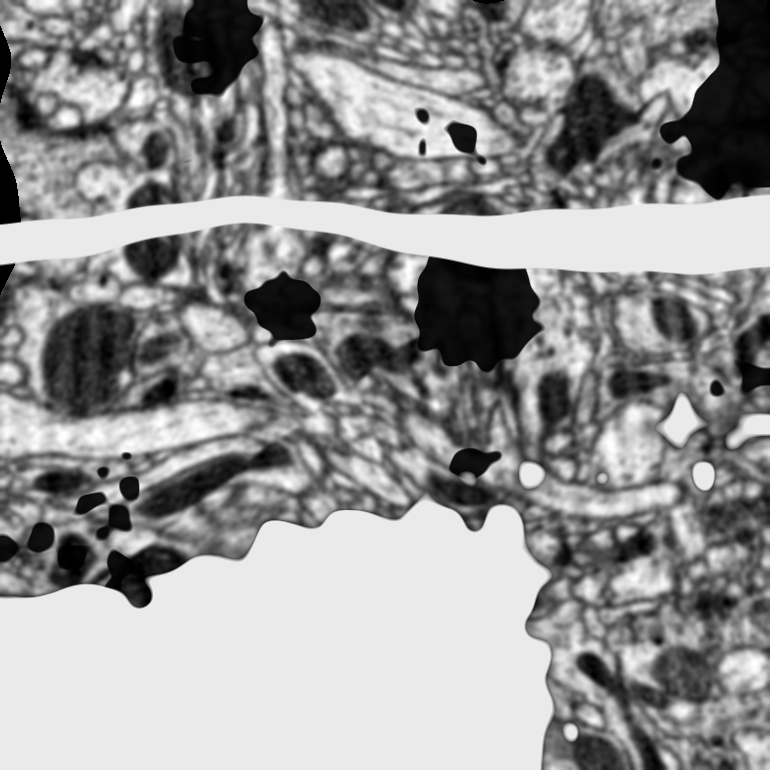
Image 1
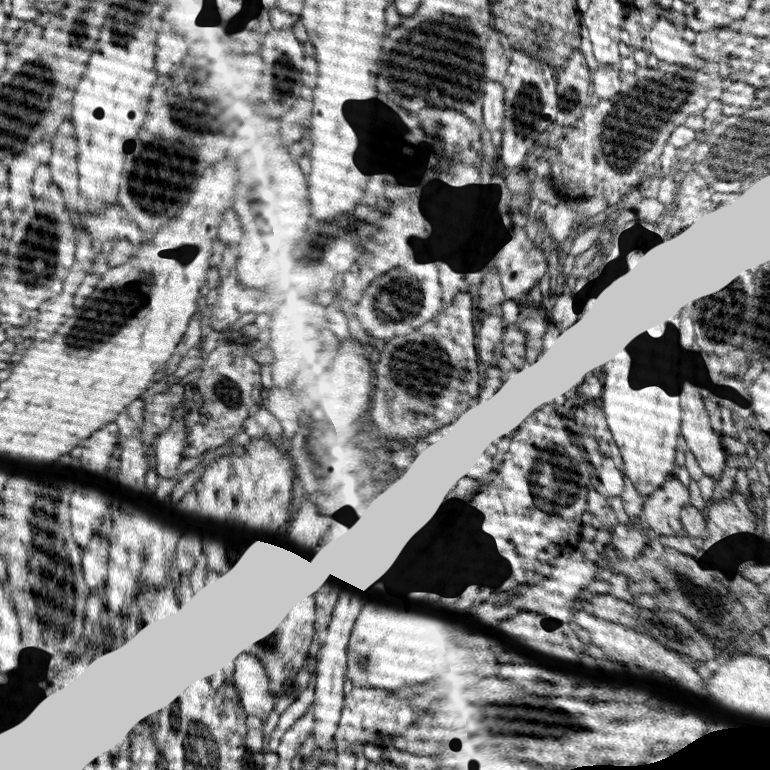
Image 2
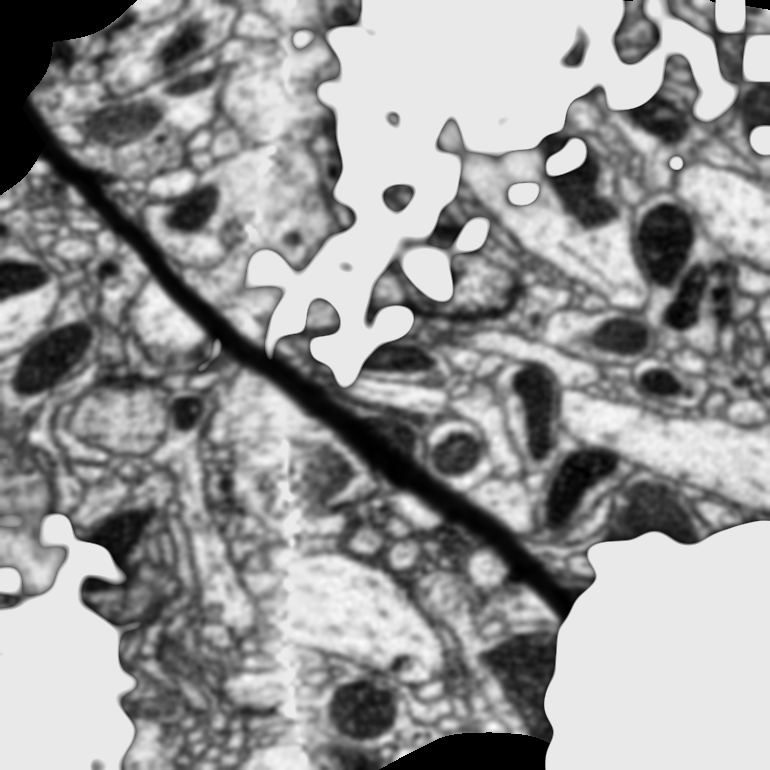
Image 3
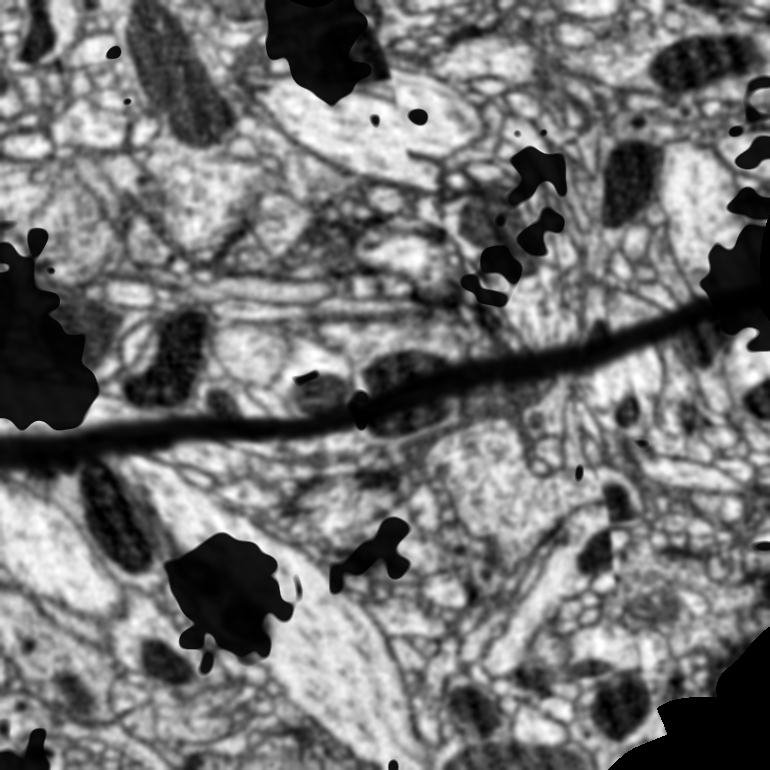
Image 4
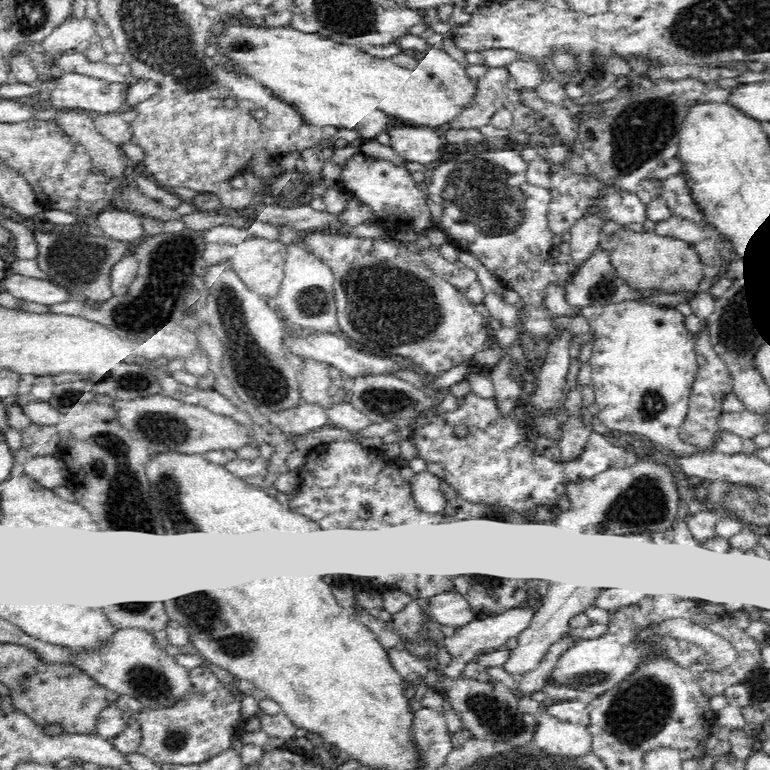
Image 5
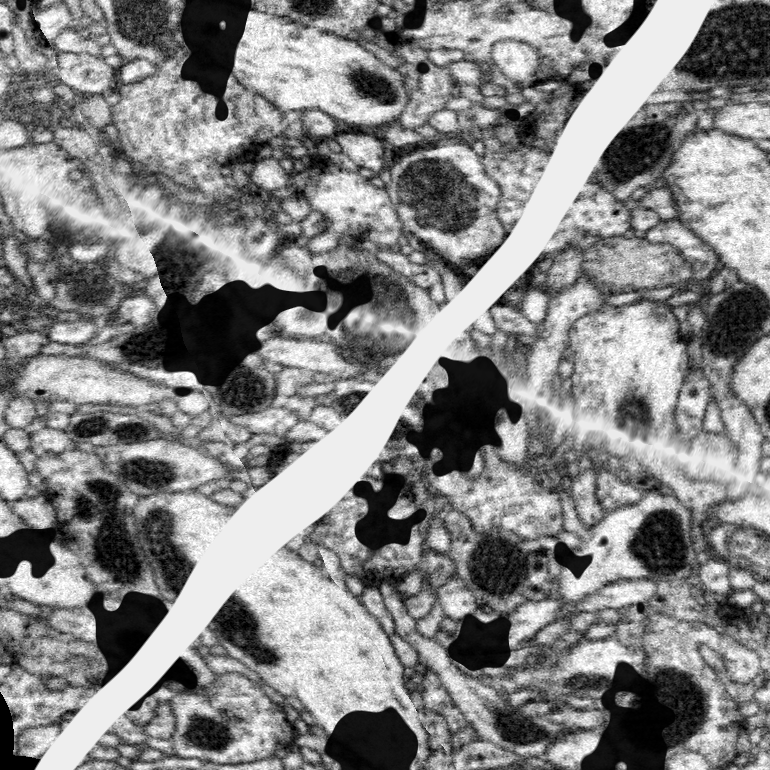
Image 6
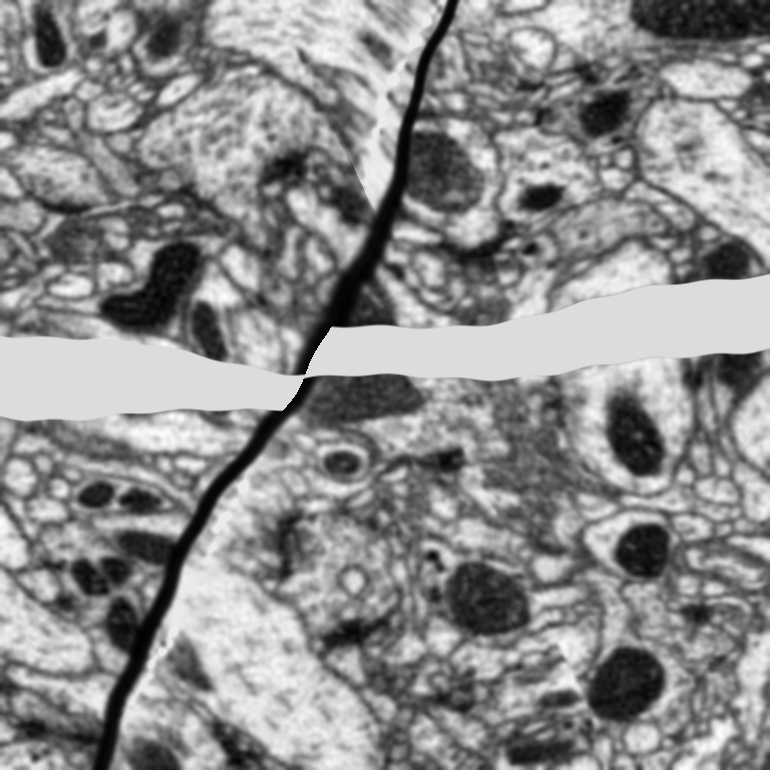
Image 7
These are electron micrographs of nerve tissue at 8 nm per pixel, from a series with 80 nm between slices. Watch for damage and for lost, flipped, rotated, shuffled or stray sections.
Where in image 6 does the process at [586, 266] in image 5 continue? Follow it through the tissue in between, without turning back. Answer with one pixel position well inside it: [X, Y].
[565, 309]

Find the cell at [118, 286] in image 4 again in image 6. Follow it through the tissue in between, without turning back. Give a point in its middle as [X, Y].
[144, 257]

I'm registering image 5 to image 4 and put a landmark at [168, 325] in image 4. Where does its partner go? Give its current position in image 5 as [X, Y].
[160, 254]

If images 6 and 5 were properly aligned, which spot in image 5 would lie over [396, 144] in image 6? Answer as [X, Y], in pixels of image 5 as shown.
[447, 142]

